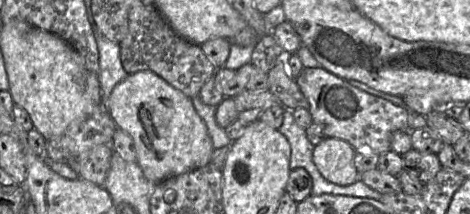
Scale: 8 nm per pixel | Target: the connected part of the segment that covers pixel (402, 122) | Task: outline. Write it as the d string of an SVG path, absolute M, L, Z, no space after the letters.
M304 67L295 81L308 100L308 111L313 123L323 127L327 138L344 140L356 152L364 155L381 155L391 150L391 136L395 131L410 131L411 112L406 107L395 105L386 99L361 91L347 80L322 67Z

